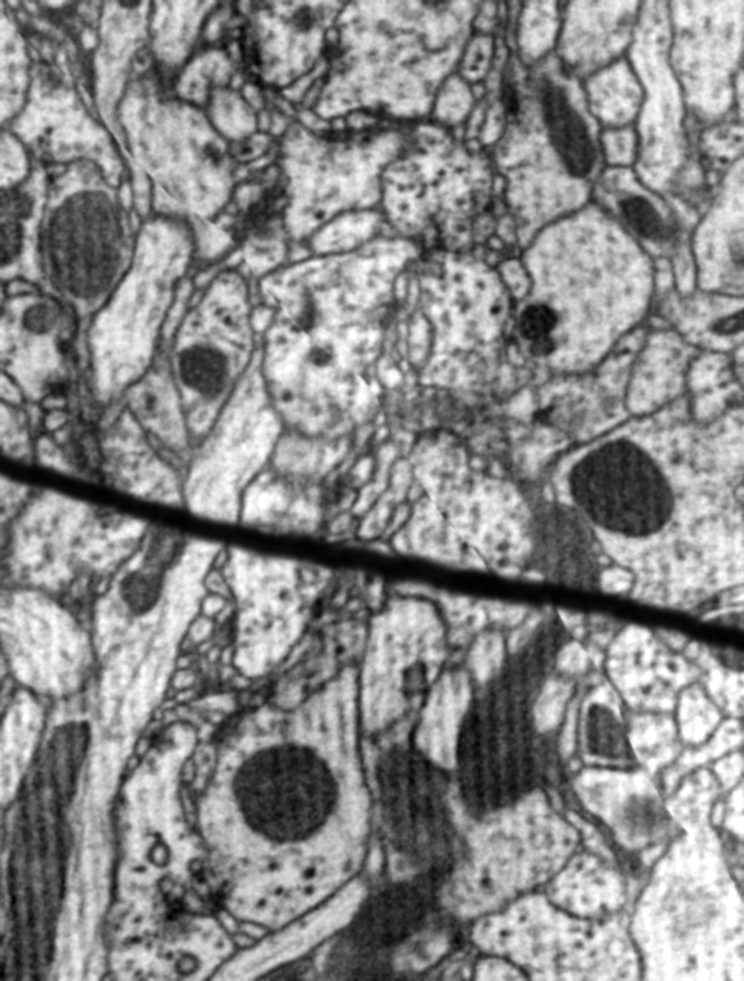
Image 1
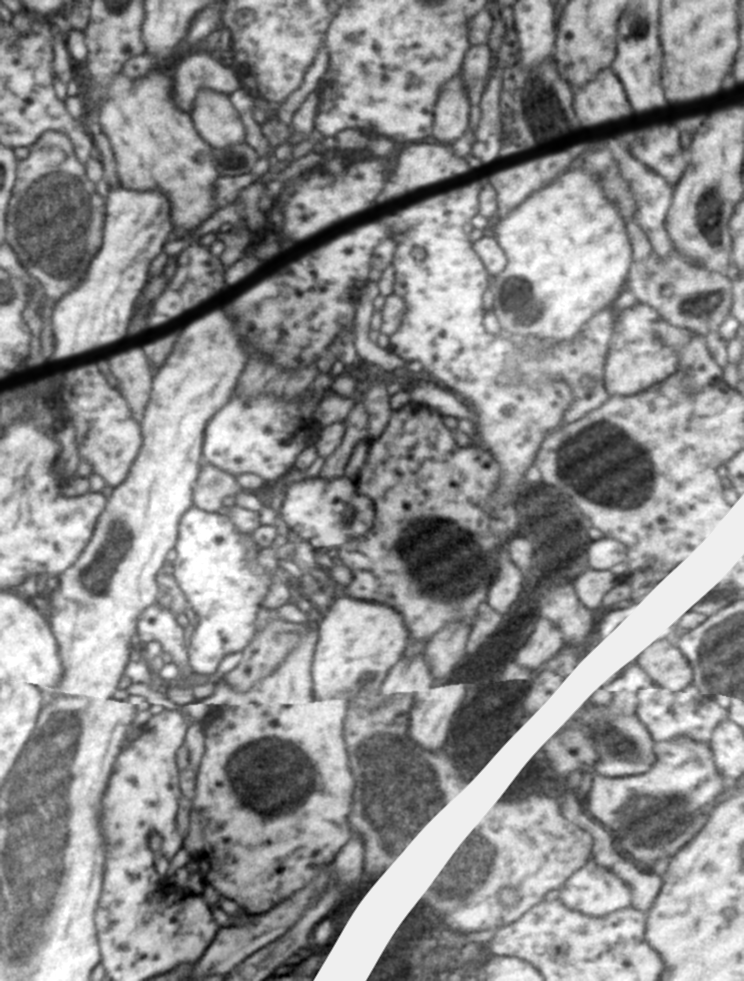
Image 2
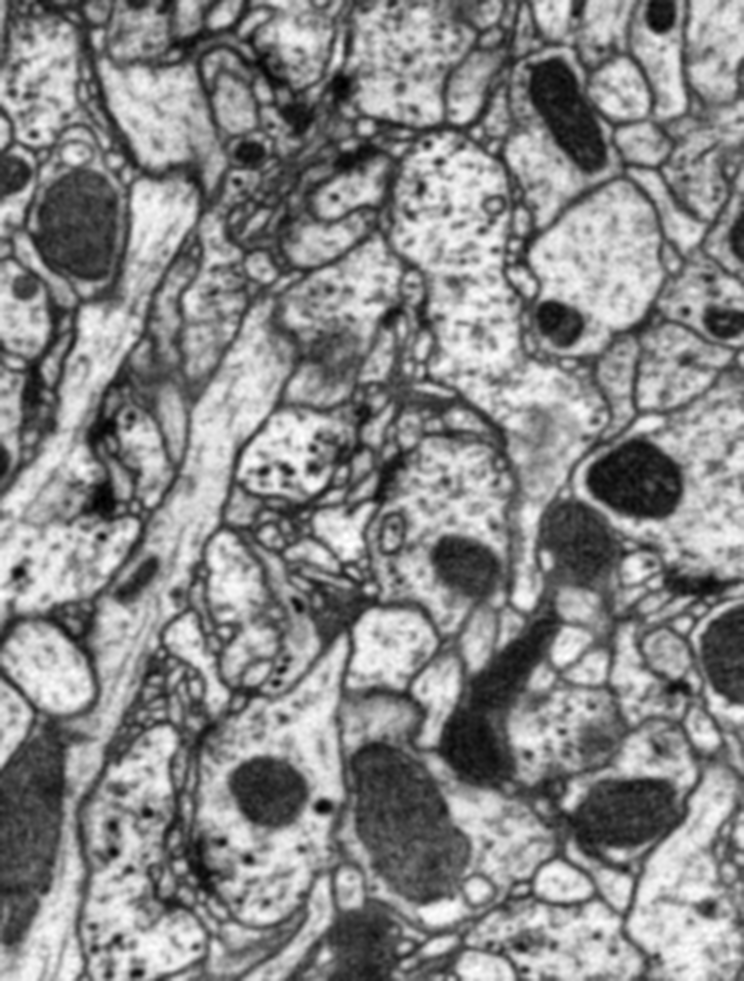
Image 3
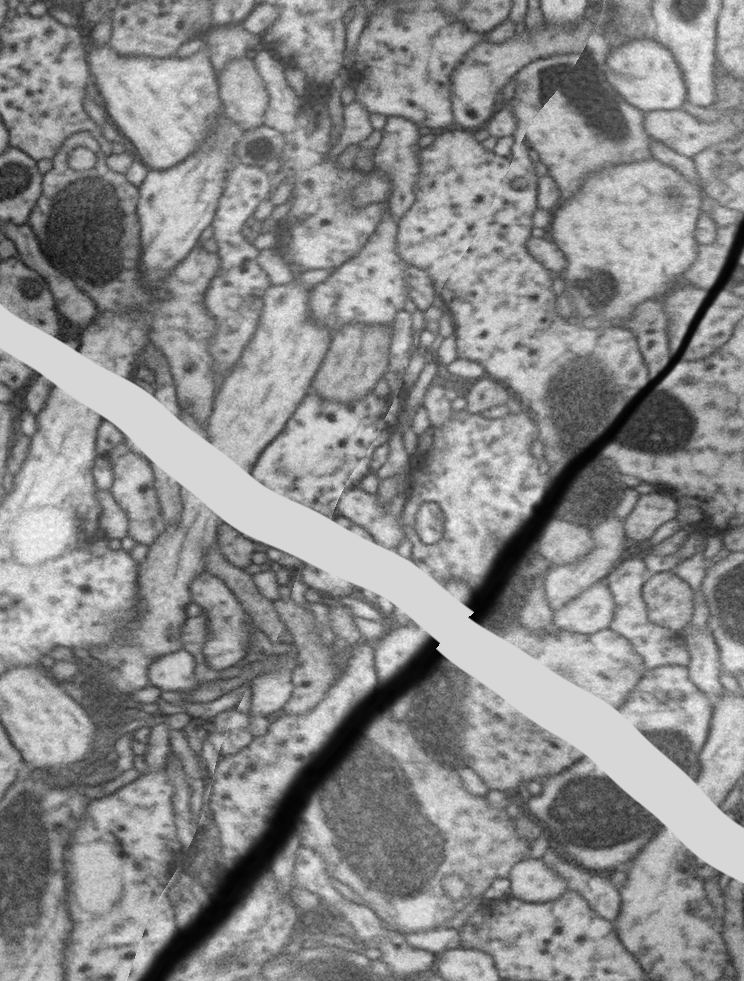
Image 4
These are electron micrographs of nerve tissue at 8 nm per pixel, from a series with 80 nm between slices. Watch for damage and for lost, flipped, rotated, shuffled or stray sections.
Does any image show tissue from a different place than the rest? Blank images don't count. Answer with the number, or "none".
none

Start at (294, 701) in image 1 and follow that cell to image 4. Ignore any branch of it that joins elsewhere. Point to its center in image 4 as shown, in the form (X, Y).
(316, 672)

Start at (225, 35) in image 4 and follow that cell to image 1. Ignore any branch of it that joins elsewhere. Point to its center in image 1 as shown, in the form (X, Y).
(207, 68)

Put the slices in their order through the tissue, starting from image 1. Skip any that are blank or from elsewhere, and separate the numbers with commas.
1, 2, 3, 4

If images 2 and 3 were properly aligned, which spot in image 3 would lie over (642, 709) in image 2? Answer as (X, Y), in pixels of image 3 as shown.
(613, 701)

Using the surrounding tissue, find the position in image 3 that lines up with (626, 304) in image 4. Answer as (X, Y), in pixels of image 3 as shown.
(591, 335)

